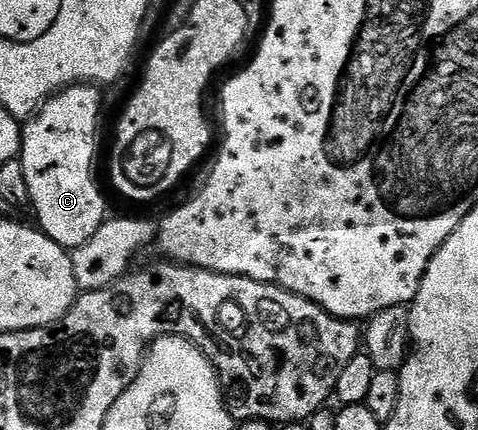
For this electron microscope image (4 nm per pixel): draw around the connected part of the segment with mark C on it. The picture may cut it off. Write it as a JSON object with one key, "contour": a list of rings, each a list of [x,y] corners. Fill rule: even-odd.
{"contour":[[[95,84],[68,86],[44,102],[22,127],[21,161],[29,184],[30,209],[35,210],[34,221],[38,229],[68,252],[91,239],[109,214],[107,202],[95,183],[99,90],[100,87]]]}

